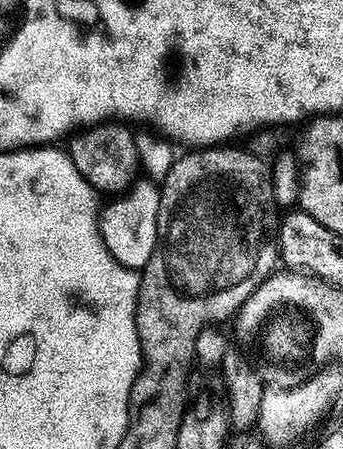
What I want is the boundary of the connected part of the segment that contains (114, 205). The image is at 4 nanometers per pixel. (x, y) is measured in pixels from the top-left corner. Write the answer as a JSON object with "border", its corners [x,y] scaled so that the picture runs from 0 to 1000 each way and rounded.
{"border":[[[414,396],[289,470],[280,492],[300,555],[347,595],[411,601],[449,563],[461,537],[464,432],[464,416],[446,403]]]}

